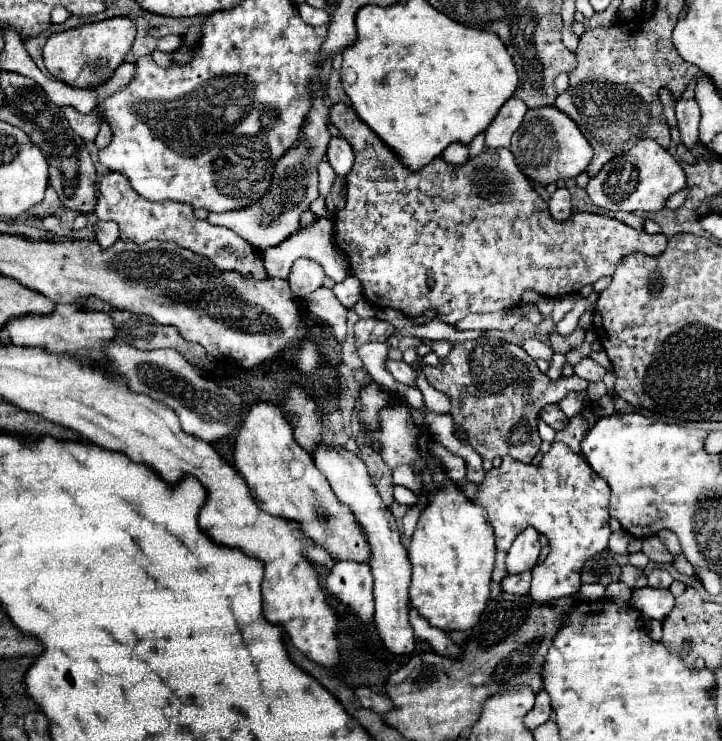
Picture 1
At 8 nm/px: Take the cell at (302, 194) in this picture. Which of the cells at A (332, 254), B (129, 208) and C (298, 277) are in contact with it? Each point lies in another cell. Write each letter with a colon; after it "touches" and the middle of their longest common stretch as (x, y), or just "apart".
A: touches (283, 240)
B: touches (235, 233)
C: apart

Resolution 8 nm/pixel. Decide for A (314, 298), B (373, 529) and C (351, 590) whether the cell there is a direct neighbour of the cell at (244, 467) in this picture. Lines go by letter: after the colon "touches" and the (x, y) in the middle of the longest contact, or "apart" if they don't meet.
A: apart
B: touches (344, 504)
C: touches (352, 561)

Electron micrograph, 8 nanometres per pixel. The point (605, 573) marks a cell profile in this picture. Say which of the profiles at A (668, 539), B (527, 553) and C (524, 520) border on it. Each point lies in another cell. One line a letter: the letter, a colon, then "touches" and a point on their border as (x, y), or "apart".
A: apart
B: apart
C: touches (586, 561)

